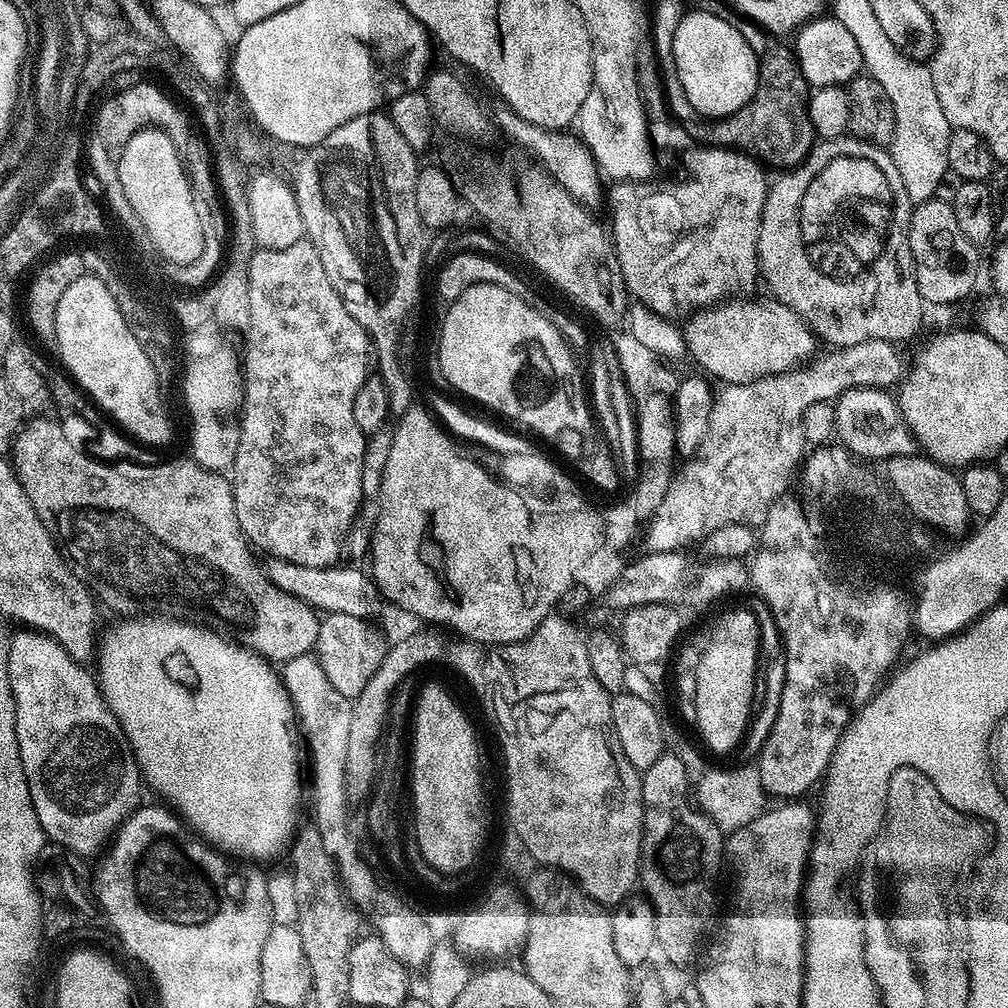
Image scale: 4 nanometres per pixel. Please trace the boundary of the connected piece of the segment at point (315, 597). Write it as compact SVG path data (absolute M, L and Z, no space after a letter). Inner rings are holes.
M271 557L264 566L268 581L280 591L306 602L316 611L324 614L344 613L362 620L372 620L384 607L384 602L371 575L358 568L335 564L330 567L301 566Z

